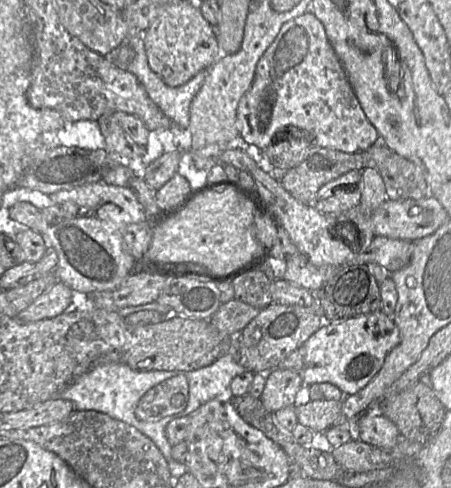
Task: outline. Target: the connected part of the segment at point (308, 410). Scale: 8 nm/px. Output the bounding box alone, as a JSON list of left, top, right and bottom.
[295,399,343,434]

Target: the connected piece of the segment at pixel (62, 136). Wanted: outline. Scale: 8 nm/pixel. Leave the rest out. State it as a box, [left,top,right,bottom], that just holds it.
[42,120,107,151]

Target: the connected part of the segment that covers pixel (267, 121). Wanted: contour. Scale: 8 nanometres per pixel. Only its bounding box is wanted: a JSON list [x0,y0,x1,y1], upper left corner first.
[237,13,379,153]

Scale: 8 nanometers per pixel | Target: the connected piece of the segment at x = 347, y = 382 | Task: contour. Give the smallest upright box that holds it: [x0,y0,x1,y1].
[298,310,400,396]

